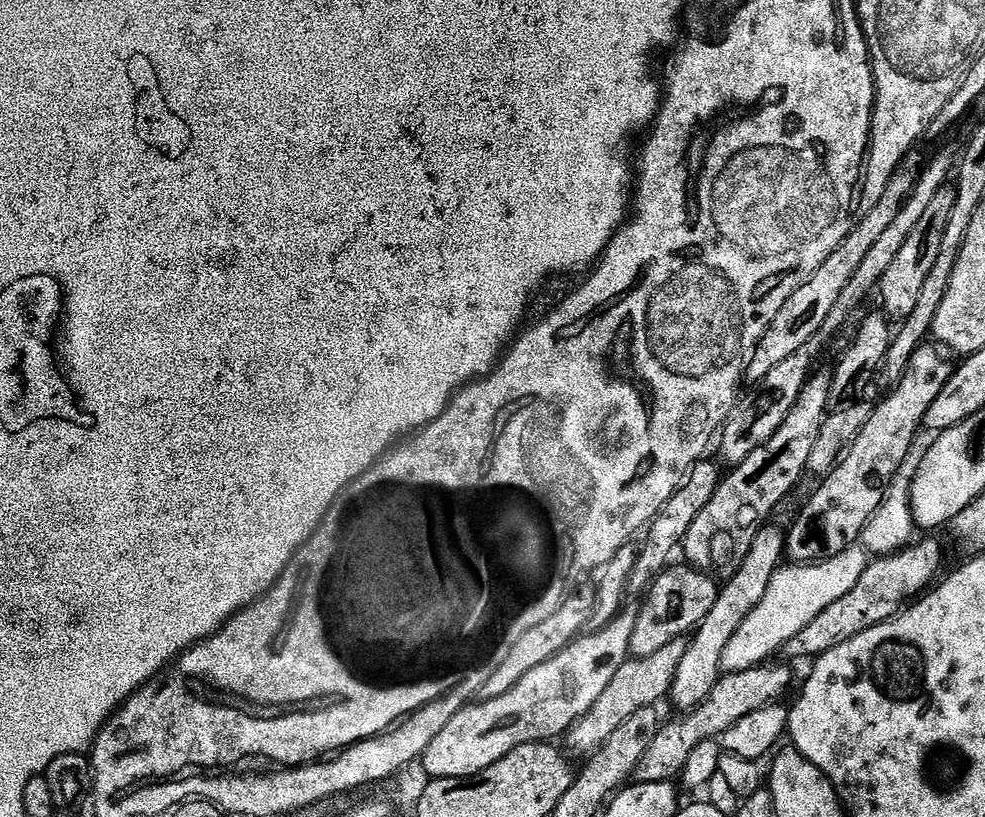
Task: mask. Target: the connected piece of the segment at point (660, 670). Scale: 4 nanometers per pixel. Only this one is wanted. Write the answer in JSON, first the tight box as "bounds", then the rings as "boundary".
{"bounds":[566,638,688,754],"boundary":[[[681,638],[670,642],[670,646],[662,646],[658,654],[650,654],[639,658],[629,659],[628,663],[621,666],[618,674],[602,690],[598,702],[594,702],[592,709],[585,716],[573,724],[566,733],[566,741],[576,752],[586,752],[592,754],[600,749],[610,734],[622,726],[634,714],[634,710],[642,710],[659,705],[659,700],[669,695],[672,691],[672,683],[676,677],[678,666],[688,650],[687,639]]]}

